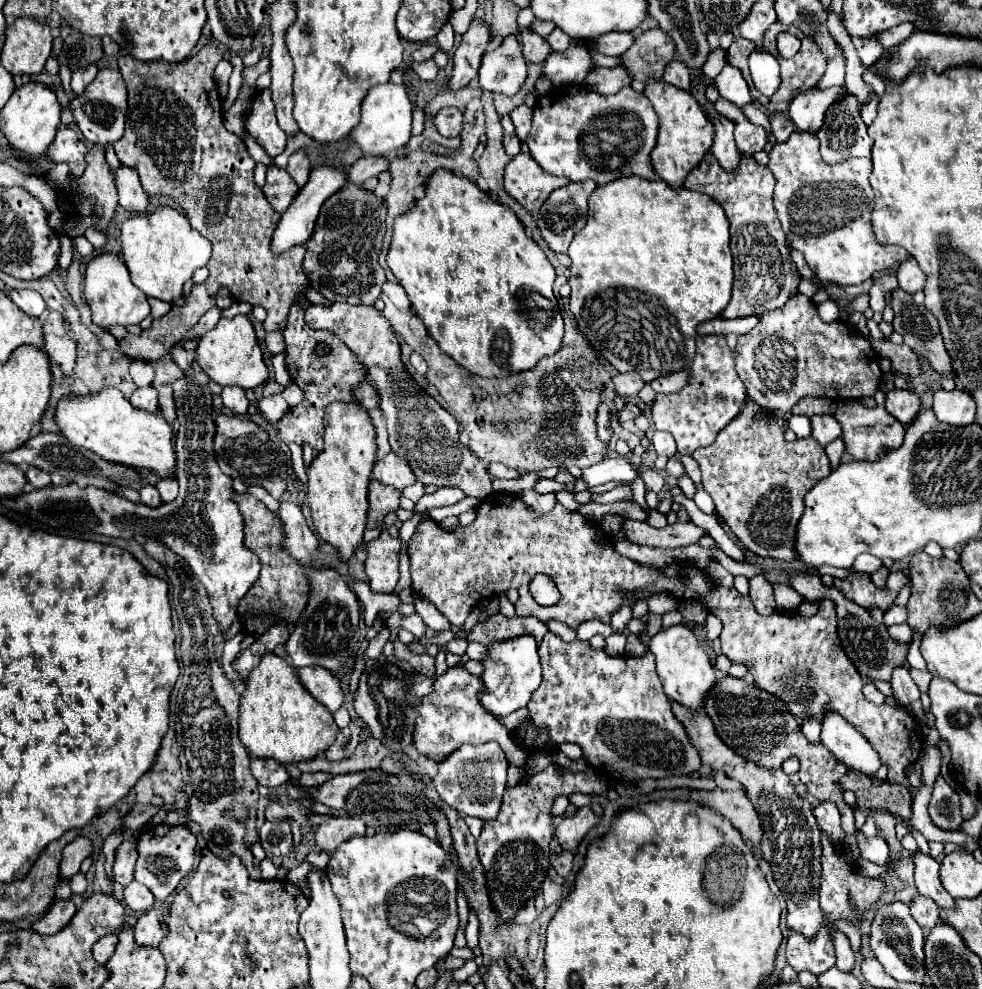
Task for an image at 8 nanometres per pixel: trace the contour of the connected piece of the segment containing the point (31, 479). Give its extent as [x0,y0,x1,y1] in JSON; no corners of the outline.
[26,467,50,489]

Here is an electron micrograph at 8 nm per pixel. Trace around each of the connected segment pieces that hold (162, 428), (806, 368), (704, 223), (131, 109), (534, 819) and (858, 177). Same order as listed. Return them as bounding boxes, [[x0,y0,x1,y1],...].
[[54,387,176,477],[734,293,882,413],[568,177,732,381],[114,45,310,361],[476,765,608,919],[768,131,908,287]]

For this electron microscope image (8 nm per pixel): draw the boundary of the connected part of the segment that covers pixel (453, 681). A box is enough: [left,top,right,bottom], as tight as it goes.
[414,665,526,767]

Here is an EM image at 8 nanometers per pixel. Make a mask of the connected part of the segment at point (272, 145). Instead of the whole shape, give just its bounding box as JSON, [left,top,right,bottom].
[246,89,286,159]

